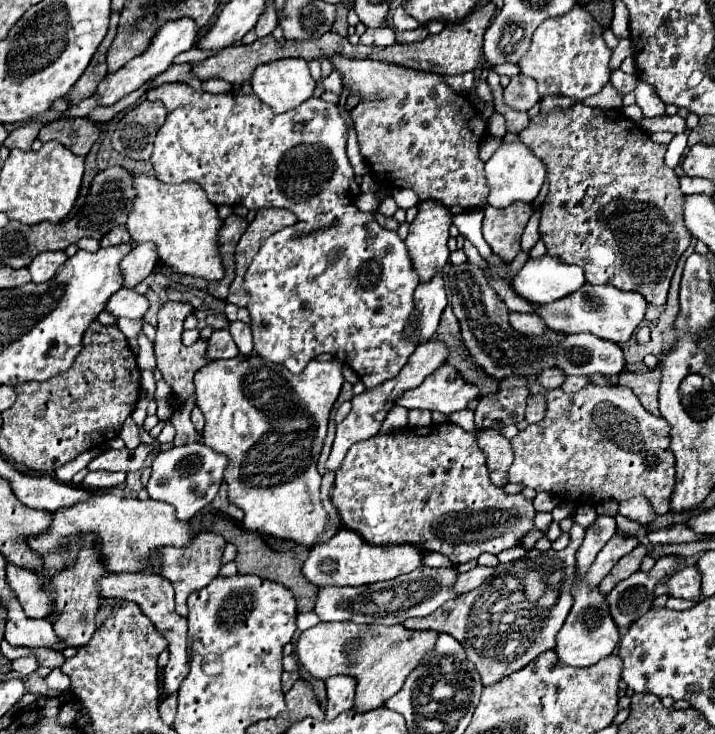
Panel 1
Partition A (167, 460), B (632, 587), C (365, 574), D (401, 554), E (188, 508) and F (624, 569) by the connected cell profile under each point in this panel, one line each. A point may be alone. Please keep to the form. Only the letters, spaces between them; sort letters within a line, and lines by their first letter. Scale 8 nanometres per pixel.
A E
B
C D
F

